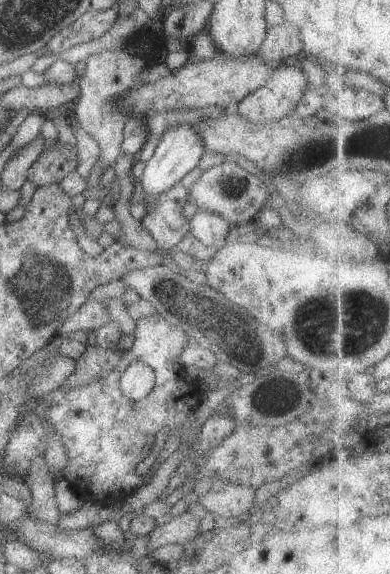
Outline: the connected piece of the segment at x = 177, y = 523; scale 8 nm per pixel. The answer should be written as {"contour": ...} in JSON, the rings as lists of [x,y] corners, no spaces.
{"contour":[[[188,512],[173,516],[162,527],[154,528],[147,536],[147,552],[166,544],[185,546],[187,542],[200,535],[199,520]]]}

